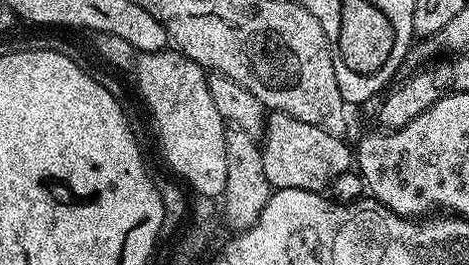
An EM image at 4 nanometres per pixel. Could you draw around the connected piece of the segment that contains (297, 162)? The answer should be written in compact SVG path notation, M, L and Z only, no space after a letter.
M268 112L267 123L261 134L261 148L265 163L265 176L272 190L300 189L323 193L334 186L337 178L353 165L353 153L342 136L313 127L313 123L300 121L293 115Z

